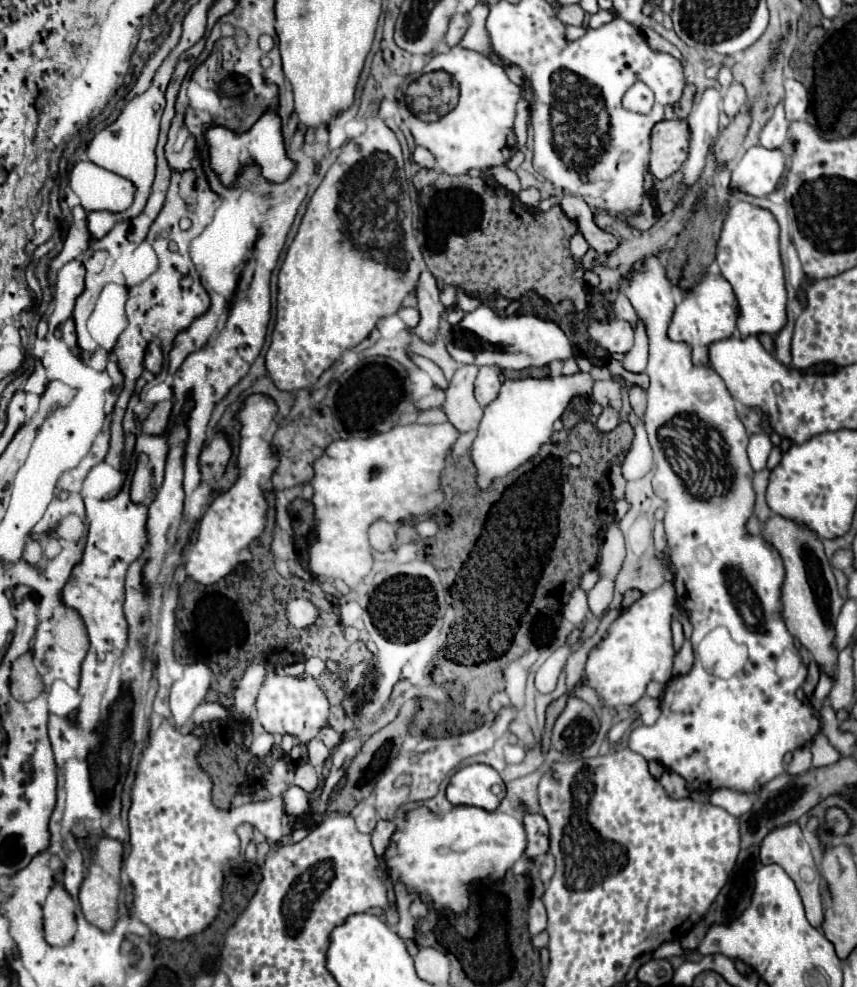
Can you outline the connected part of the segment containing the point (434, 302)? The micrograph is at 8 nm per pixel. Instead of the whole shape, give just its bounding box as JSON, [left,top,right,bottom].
[413,270,445,342]

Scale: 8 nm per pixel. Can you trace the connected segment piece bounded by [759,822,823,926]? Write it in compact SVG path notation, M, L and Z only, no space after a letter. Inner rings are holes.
M795 822L795 824L785 824L783 828L775 828L775 832L769 832L763 838L763 844L759 846L759 850L761 850L761 862L763 864L771 864L771 862L779 864L791 876L791 880L797 884L797 890L803 898L807 920L813 926L821 926L821 922L823 922L823 906L821 906L821 894L819 894L821 878L819 878L817 864L811 856L811 848L809 848L807 840L803 838L801 826Z

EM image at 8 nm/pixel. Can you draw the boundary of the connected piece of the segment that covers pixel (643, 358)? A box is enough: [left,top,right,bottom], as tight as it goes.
[623,320,649,374]

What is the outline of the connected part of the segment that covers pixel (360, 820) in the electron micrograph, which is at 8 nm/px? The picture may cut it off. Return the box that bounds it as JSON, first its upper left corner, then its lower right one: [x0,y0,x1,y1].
[353,802,377,832]

